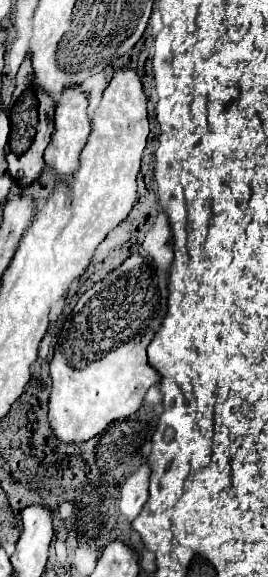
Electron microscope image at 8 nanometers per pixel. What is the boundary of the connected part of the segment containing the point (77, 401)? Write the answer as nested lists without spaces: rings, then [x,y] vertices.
[[[132,254],[122,266],[112,270],[106,278],[96,282],[88,292],[80,296],[74,310],[66,318],[54,358],[50,362],[52,392],[48,400],[48,420],[54,436],[60,442],[86,442],[100,434],[110,422],[134,414],[146,390],[160,382],[158,372],[148,364],[146,346],[154,338],[160,322],[166,314],[166,272],[154,270],[148,260],[138,254]]]

